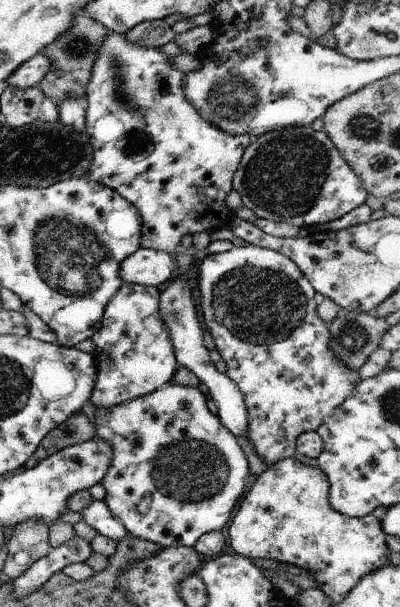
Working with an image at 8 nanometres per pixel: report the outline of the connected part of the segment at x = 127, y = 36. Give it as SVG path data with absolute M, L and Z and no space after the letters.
M162 19L140 22L122 36L124 40L144 48L159 48L176 37L171 27Z

